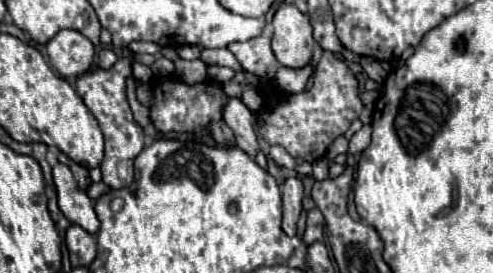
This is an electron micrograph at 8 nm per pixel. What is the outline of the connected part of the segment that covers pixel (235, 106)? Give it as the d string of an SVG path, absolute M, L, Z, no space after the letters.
M229 99L225 111L223 111L223 121L233 129L235 139L239 149L243 149L249 157L257 157L259 153L259 143L257 143L257 135L253 129L253 113L243 105L241 99Z

